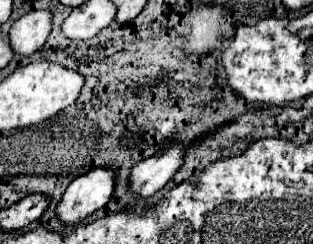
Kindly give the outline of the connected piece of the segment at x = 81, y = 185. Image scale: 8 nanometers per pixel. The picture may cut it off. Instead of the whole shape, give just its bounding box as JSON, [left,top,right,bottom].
[56,168,116,224]

